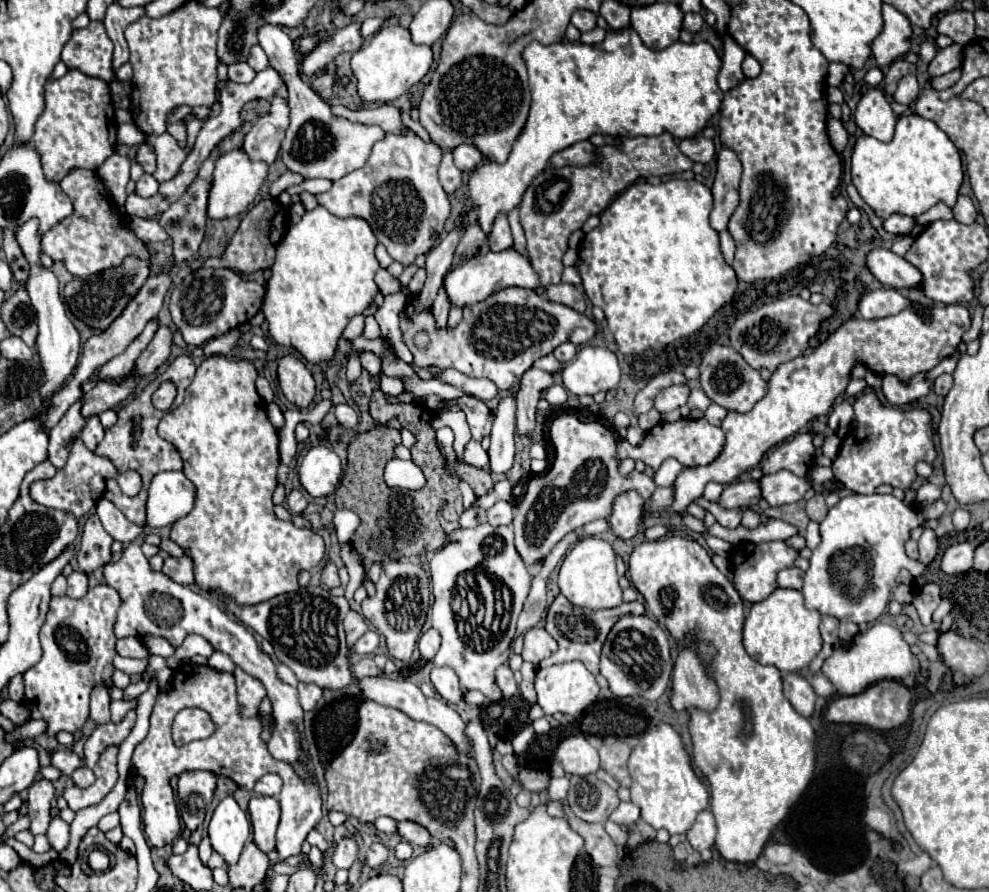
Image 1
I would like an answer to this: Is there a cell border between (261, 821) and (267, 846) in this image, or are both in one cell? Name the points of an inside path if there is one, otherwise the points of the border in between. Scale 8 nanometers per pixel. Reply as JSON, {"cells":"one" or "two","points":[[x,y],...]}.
{"cells":"one","points":[[269,834]]}

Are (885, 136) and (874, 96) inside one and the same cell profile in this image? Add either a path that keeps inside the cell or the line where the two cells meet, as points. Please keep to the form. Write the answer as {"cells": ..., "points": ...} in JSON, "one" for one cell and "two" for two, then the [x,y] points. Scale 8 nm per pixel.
{"cells":"one","points":[[888,128],[887,109]]}

